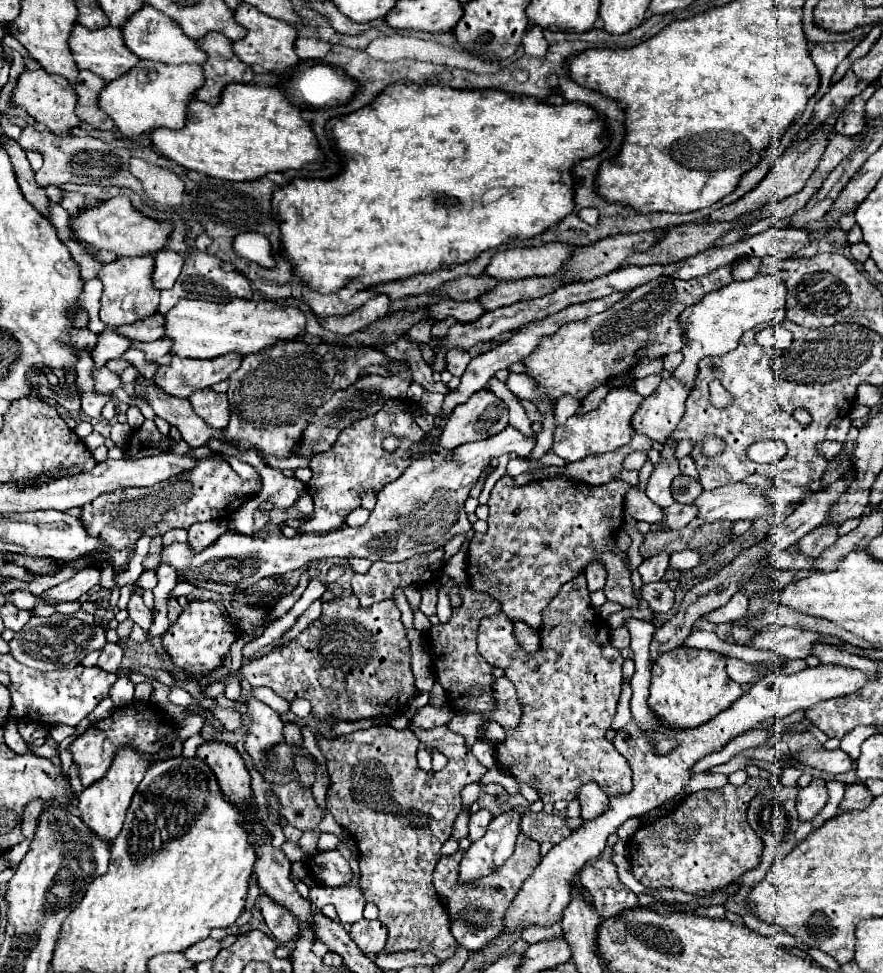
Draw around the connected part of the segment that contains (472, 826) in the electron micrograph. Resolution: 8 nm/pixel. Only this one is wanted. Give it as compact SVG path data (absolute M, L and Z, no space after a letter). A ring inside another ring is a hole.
M481 809L481 811L473 813L471 819L469 819L469 841L481 839L485 835L485 831L487 831L489 821L491 821L491 813L489 811Z

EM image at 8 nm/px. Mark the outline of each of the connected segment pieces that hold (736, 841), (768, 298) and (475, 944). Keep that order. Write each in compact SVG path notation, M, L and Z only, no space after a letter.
M753 777L753 783L747 781L739 787L735 785L725 785L721 789L709 789L709 791L699 791L683 801L679 801L673 811L665 813L663 817L643 823L633 837L629 837L627 847L631 855L631 871L639 883L643 883L647 889L681 889L691 895L701 895L709 891L723 889L737 881L741 875L747 871L755 869L761 861L763 853L763 841L757 837L757 833L749 827L747 823L747 807L749 801L769 787L769 779L763 777Z
M755 275L749 281L733 281L723 289L711 291L699 303L687 307L679 316L683 330L683 361L673 371L673 377L689 391L695 389L699 361L703 357L721 357L737 347L741 335L761 323L779 325L785 321L785 285L771 275Z
M519 835L515 853L509 857L509 861L503 867L499 867L497 871L493 871L491 875L481 877L469 885L459 885L459 881L457 881L457 867L459 867L461 855L463 853L455 853L451 857L439 859L439 863L433 871L433 885L435 885L437 893L449 903L451 935L455 937L455 941L469 951L479 951L501 933L503 915L505 915L509 903L515 899L523 881L533 873L533 869L539 863L539 843L535 843L533 839L527 839L525 835Z

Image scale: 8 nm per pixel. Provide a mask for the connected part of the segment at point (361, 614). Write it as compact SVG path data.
M354 594L325 601L319 619L315 619L305 631L273 649L271 653L243 663L237 671L237 677L247 679L253 687L271 687L287 701L293 701L297 697L307 699L311 703L311 715L325 723L375 717L393 719L403 713L409 699L417 693L415 677L411 673L409 639L401 623L399 607L393 601L381 601L373 607L361 607Z

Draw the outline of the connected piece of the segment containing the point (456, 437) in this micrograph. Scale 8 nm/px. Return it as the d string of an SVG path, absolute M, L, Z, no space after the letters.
M489 389L477 391L467 403L455 407L441 431L439 445L447 451L469 441L481 441L501 433L509 423L509 409Z

